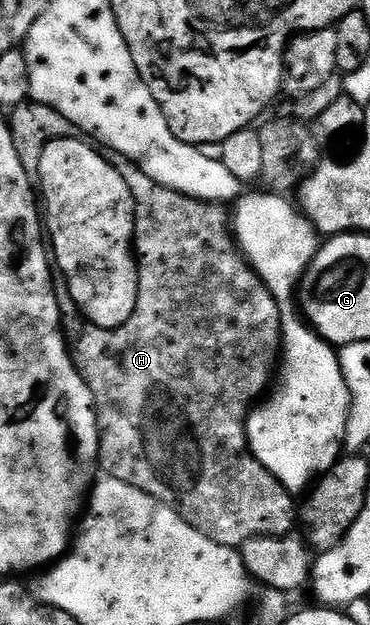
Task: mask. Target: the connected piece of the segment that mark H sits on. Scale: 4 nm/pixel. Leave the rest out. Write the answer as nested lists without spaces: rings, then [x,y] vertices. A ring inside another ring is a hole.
[[[104,148],[102,155],[125,179],[132,189],[135,200],[134,252],[137,254],[137,261],[141,266],[136,309],[123,326],[116,329],[102,329],[83,316],[79,305],[70,295],[65,275],[56,272],[53,277],[61,328],[67,338],[67,348],[71,350],[71,360],[74,361],[79,373],[85,379],[91,392],[91,398],[95,400],[95,418],[99,424],[98,468],[100,470],[103,468],[102,472],[106,476],[121,479],[121,483],[129,483],[133,487],[145,491],[153,499],[165,503],[170,509],[177,511],[177,515],[181,515],[181,519],[185,519],[185,523],[189,523],[189,527],[197,527],[197,531],[201,531],[201,535],[213,539],[213,543],[241,547],[254,537],[288,536],[294,530],[291,528],[294,525],[296,528],[297,525],[297,501],[295,505],[294,499],[291,498],[294,497],[292,490],[286,489],[270,471],[261,467],[261,463],[252,455],[251,449],[247,445],[247,414],[268,392],[281,361],[283,324],[277,299],[271,294],[264,281],[256,275],[255,268],[243,256],[239,243],[235,240],[232,214],[228,210],[226,213],[223,210],[226,208],[222,204],[186,197],[181,195],[181,191],[173,191],[169,187],[157,183],[157,179],[149,179],[149,175],[145,175],[145,171],[141,171],[141,167],[137,167],[137,163],[133,163],[133,159],[129,159],[117,151]]]

